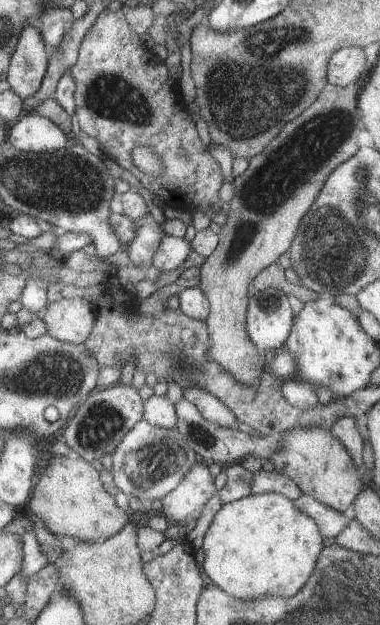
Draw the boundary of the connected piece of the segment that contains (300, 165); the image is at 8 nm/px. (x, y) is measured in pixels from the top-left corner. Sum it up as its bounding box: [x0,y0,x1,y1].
[198,80,364,388]

